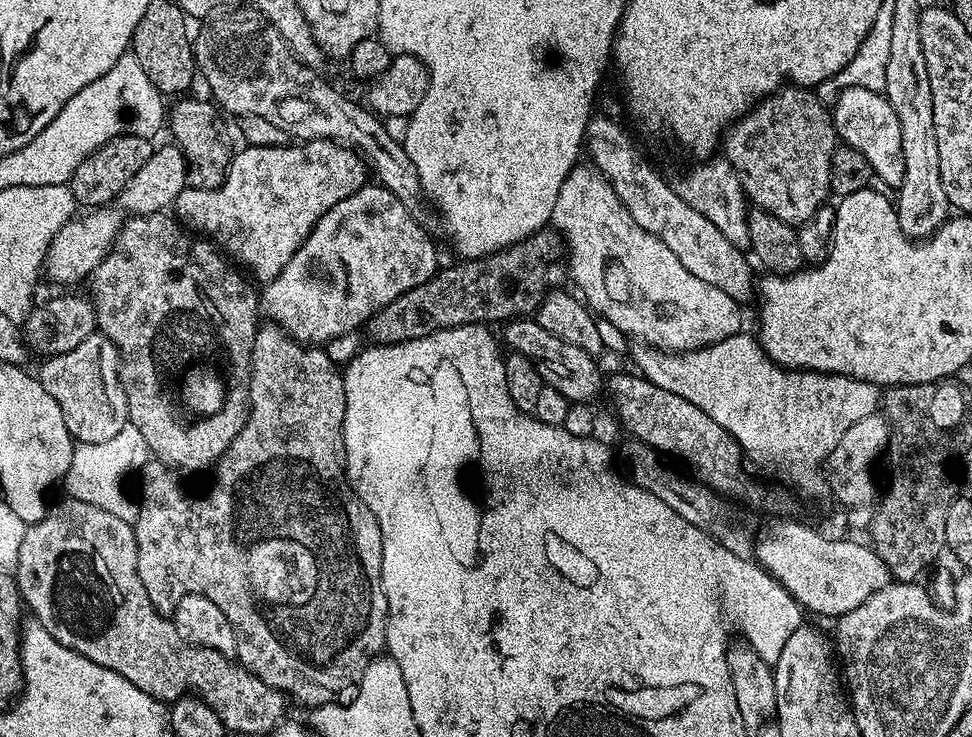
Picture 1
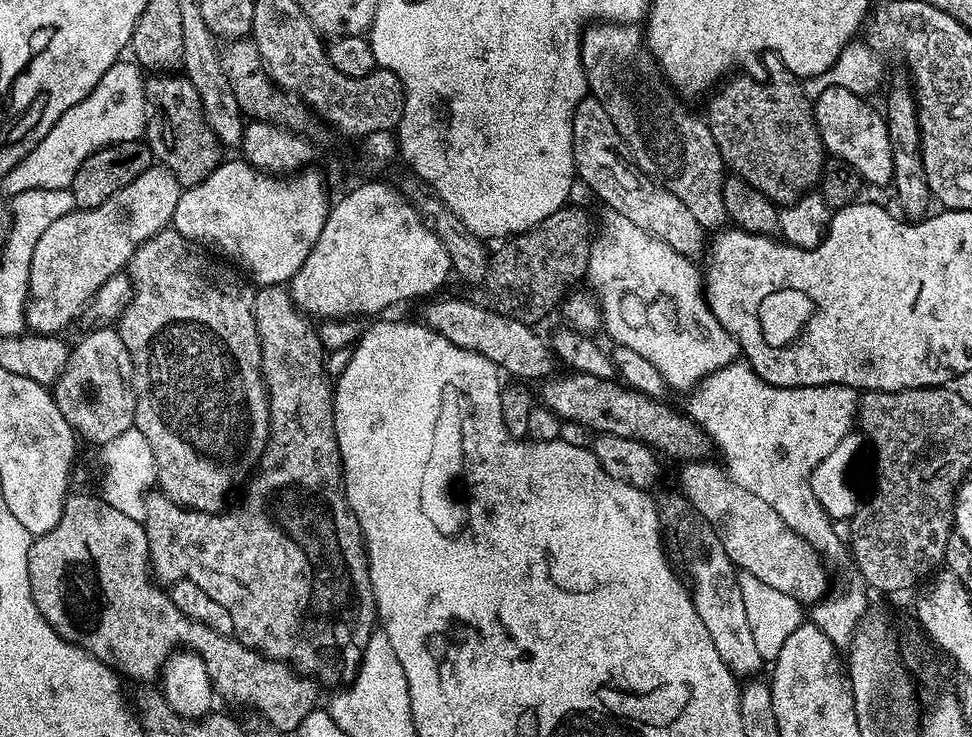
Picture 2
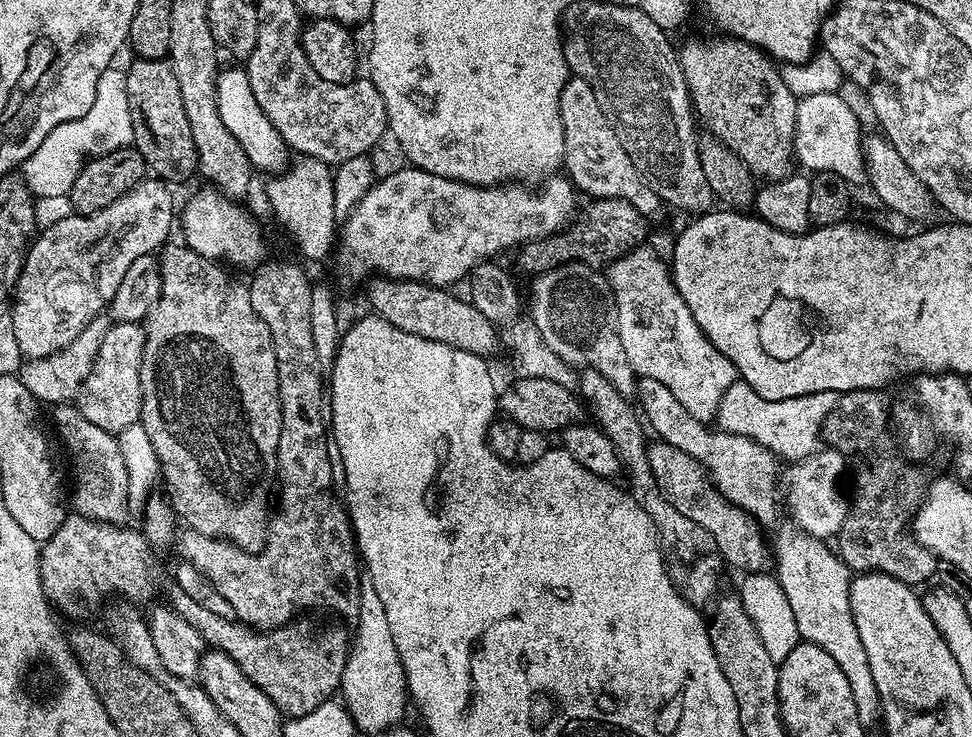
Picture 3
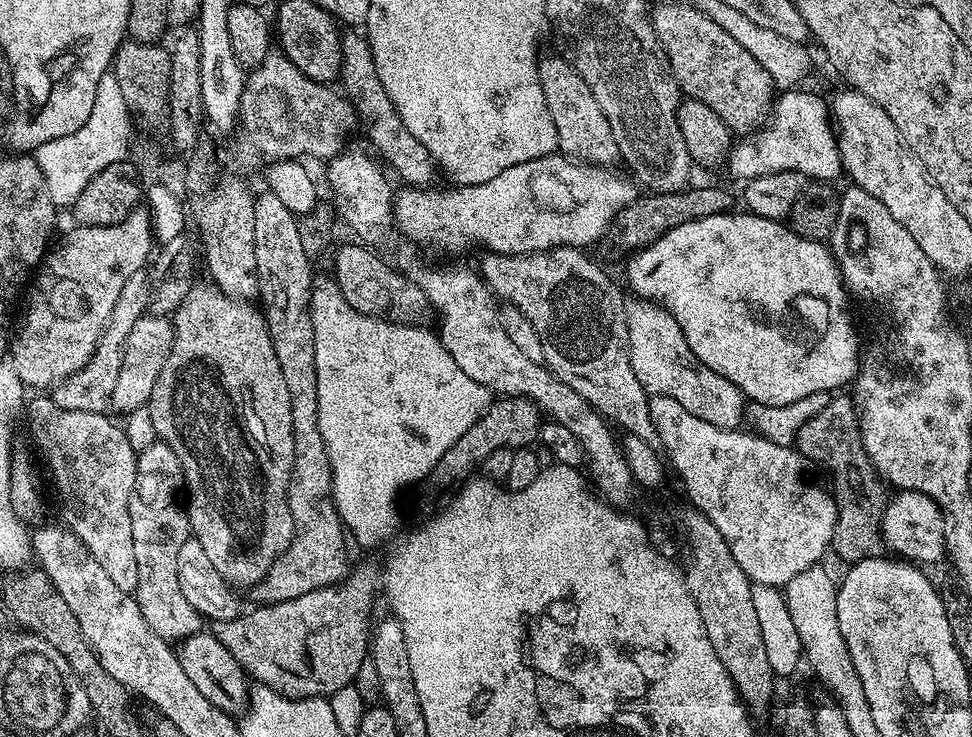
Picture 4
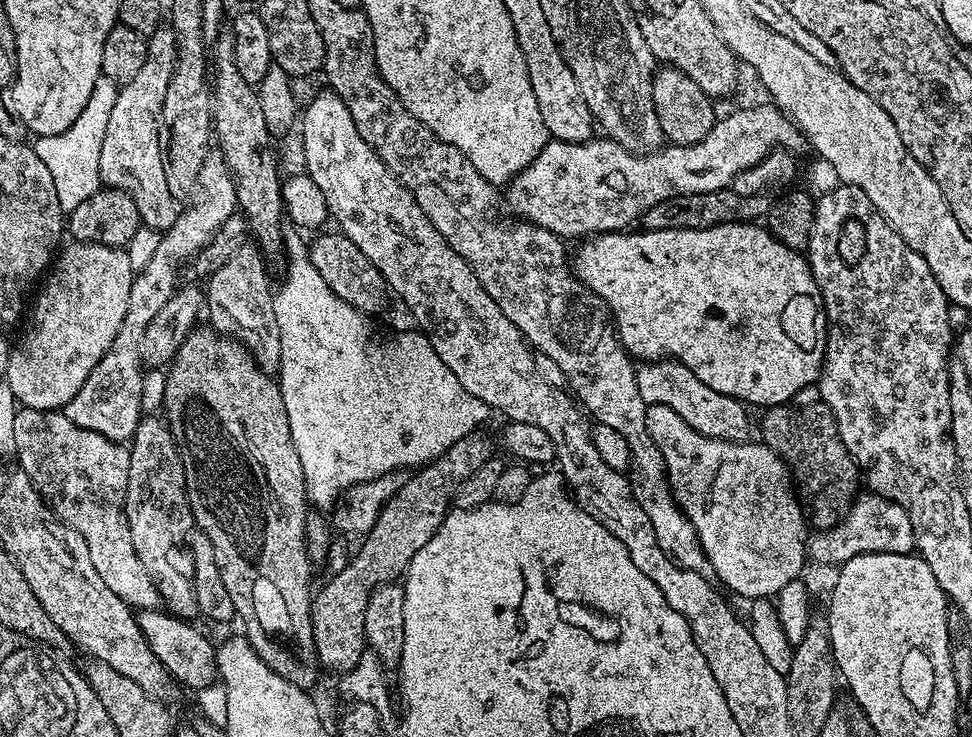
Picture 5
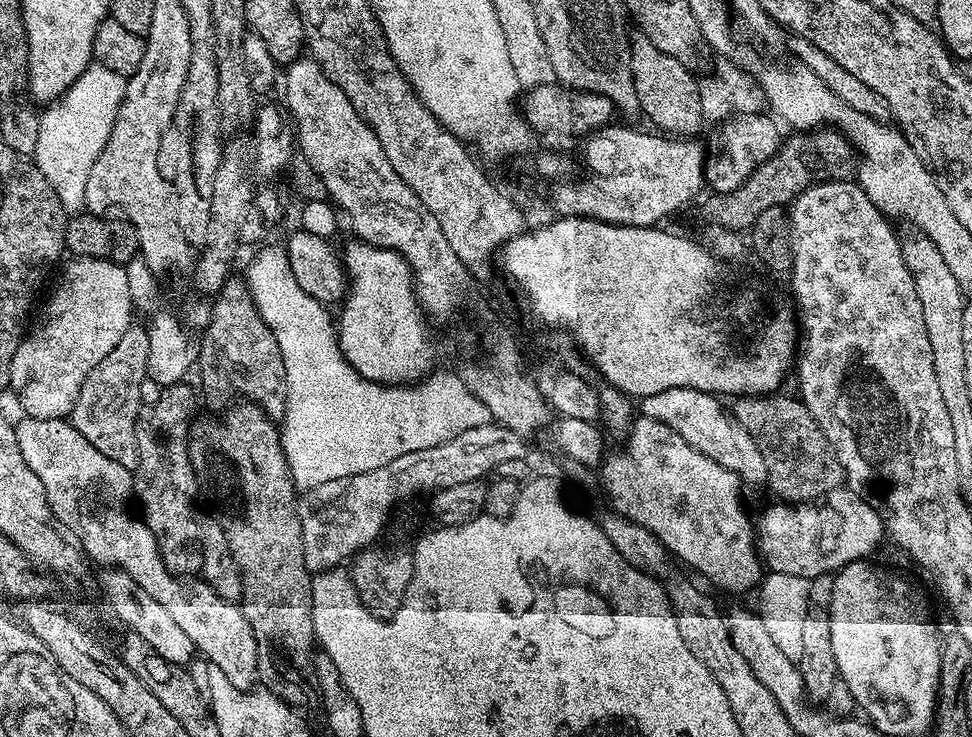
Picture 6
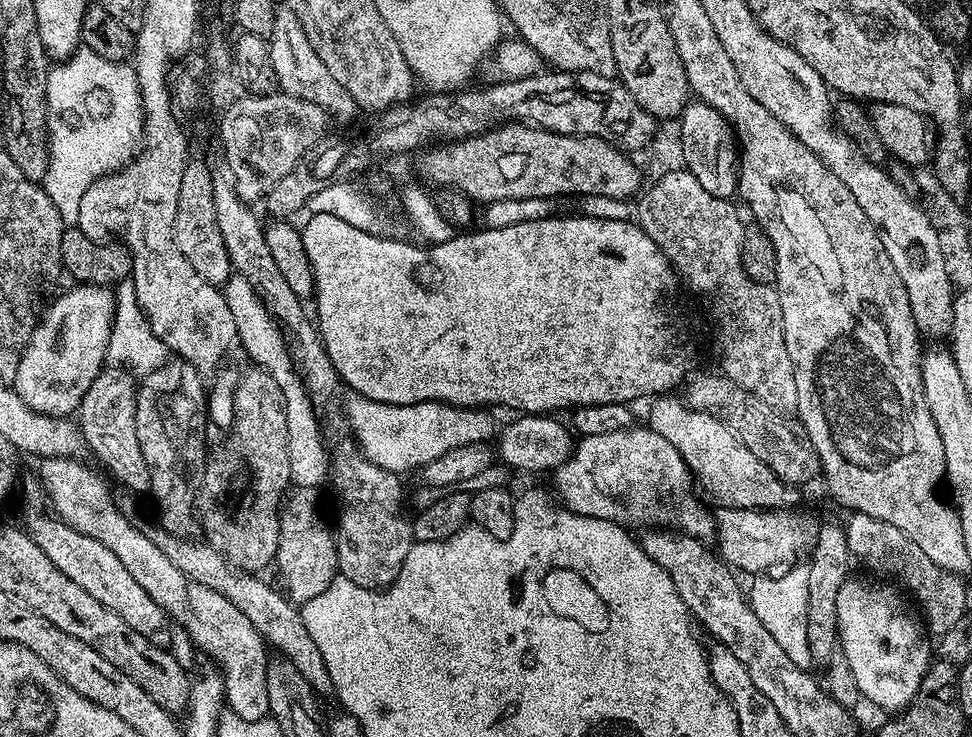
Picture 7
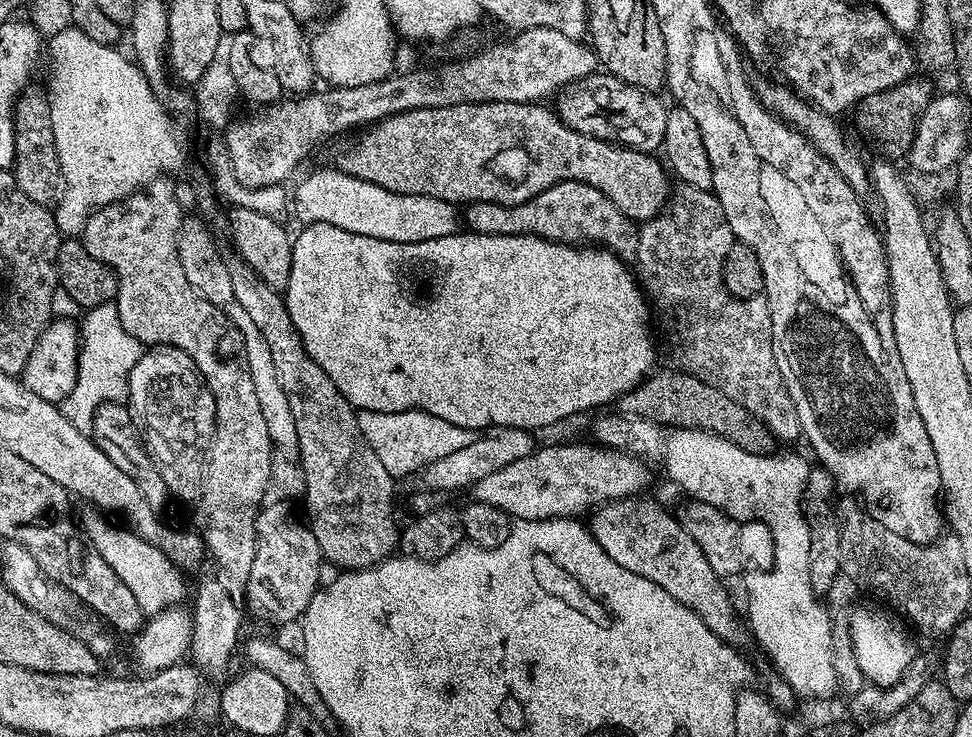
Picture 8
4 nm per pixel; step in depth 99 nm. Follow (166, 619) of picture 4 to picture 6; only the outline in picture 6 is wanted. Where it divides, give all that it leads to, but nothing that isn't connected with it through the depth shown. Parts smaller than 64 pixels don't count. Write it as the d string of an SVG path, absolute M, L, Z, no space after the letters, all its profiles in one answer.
M187 383L167 385L153 404L145 403L136 419L138 462L134 469L134 496L140 499L139 515L154 537L155 551L177 574L196 574L203 566L203 550L195 538L198 485L188 457L192 416L192 392Z

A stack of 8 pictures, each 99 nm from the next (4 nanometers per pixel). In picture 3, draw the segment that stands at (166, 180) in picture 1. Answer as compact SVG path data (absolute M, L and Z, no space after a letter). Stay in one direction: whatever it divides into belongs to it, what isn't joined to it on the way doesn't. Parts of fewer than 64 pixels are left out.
M159 178L139 180L106 210L89 216L67 216L33 239L10 304L21 357L46 358L74 343L89 322L111 304L134 258L153 255L169 239L174 212L172 216L172 192L168 188Z

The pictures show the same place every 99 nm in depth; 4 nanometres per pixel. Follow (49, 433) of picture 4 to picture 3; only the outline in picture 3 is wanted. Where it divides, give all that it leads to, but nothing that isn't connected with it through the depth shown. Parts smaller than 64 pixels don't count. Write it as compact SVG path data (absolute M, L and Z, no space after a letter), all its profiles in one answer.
M75 403L55 405L51 412L52 424L60 431L60 440L72 463L72 480L76 483L72 488L75 515L107 524L123 525L130 513L126 462L122 462L119 439L113 433L102 430L102 426L94 426L94 422L89 422Z

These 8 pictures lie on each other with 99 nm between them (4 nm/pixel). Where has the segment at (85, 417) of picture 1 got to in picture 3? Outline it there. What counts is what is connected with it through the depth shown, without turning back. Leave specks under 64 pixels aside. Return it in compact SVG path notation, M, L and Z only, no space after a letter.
M117 324L109 327L108 333L98 346L92 373L74 401L80 413L94 426L119 434L126 426L137 423L142 410L142 354L144 353L144 329L140 324Z

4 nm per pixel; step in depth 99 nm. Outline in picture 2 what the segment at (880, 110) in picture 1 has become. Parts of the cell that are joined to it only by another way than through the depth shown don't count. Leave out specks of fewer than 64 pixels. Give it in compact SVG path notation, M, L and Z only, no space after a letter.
M845 88L822 90L822 94L814 101L816 128L824 143L824 151L829 157L846 162L856 168L863 183L893 183L892 177L892 142L888 133L885 117L875 112L867 104L865 97L859 92L851 92Z

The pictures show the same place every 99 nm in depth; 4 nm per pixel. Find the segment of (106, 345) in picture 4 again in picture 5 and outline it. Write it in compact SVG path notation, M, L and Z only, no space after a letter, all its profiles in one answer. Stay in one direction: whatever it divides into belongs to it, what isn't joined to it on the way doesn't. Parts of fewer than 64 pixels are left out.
M209 151L202 170L198 172L196 191L191 193L190 200L192 205L185 212L183 209L174 223L157 239L154 254L150 254L150 262L146 262L146 266L133 275L130 302L126 302L126 318L122 330L118 330L118 338L114 338L110 350L106 350L98 366L90 370L90 378L82 382L82 390L78 390L78 394L74 394L74 398L70 398L70 402L62 409L64 416L70 418L74 426L94 430L117 442L131 441L136 433L142 419L142 338L150 322L154 322L154 314L158 314L158 310L162 310L162 306L166 306L166 302L170 302L170 298L176 295L181 283L180 276L182 280L181 269L201 248L211 245L222 222L238 212L236 180L228 169L223 152Z

